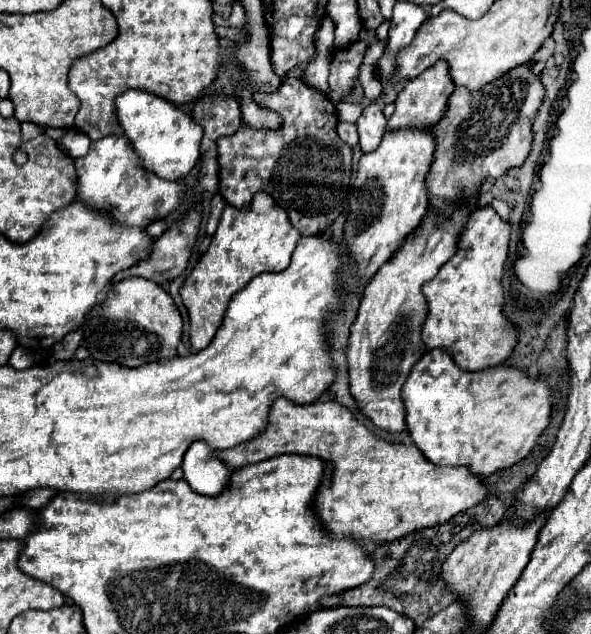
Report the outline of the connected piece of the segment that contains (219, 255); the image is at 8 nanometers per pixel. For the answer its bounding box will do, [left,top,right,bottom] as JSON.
[180,192,300,350]

